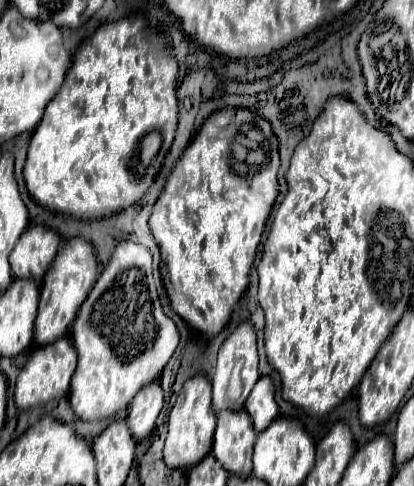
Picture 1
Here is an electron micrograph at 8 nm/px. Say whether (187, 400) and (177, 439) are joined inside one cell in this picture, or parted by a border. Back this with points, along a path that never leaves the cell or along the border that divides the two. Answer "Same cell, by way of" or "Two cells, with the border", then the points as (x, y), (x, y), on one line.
Same cell, by way of (180, 420)

